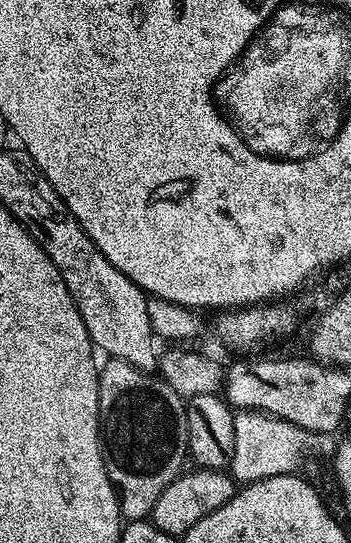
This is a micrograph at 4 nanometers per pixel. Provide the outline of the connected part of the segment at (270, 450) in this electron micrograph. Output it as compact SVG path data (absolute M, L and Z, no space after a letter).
M239 410L235 413L234 434L234 456L230 473L240 484L297 473L301 469L299 466L307 460L312 445L318 442L317 435L308 430L255 410Z

